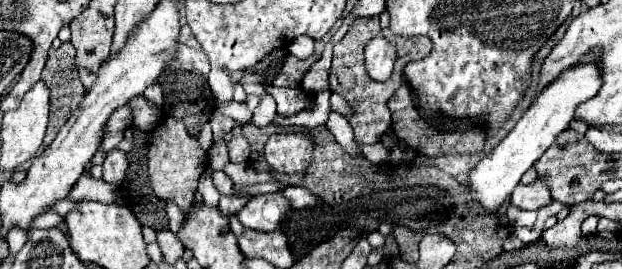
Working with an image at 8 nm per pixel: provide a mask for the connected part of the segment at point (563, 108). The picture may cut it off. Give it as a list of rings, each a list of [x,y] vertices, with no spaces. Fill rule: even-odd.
[[[597,47],[591,49],[587,55],[581,57],[579,63],[565,69],[557,79],[553,79],[543,89],[543,93],[539,93],[539,97],[535,97],[535,101],[527,109],[527,113],[519,119],[519,123],[513,127],[513,131],[499,143],[499,147],[495,147],[469,173],[469,179],[471,179],[469,197],[481,201],[485,211],[495,213],[495,209],[499,209],[507,201],[507,197],[511,197],[511,193],[513,193],[515,185],[519,185],[519,179],[523,177],[523,173],[551,147],[555,137],[569,127],[571,119],[575,117],[575,109],[581,103],[585,103],[597,95],[597,91],[601,89],[599,55],[601,53]]]

